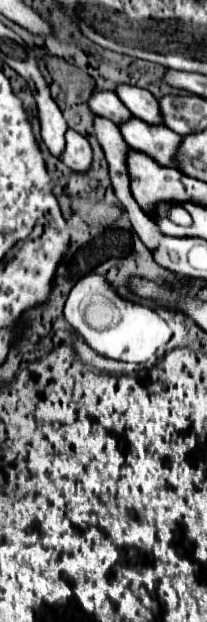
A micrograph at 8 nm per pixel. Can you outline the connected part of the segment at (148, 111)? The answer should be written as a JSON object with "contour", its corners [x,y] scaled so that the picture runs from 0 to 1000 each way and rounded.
{"contour":[[[580,133],[560,137],[560,153],[580,156],[580,162],[628,175],[628,182],[705,198],[783,198],[773,191],[773,172],[754,156],[715,146],[715,143],[676,143],[618,133]]]}

